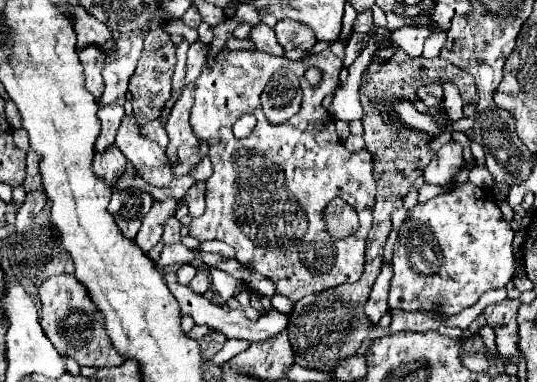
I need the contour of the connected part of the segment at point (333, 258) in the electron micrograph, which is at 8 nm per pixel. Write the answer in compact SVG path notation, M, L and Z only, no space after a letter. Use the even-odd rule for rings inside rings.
M221 49L215 55L213 65L211 67L205 65L201 69L201 75L195 81L191 127L199 139L209 143L209 159L213 163L213 175L207 179L207 211L199 219L193 219L189 223L189 235L199 241L217 239L231 245L237 251L237 261L241 265L269 277L277 285L277 293L297 303L297 299L305 295L319 293L343 283L355 283L361 277L365 241L371 229L371 213L375 207L375 179L369 151L367 149L357 153L347 151L335 131L335 121L331 119L329 111L321 105L323 97L337 89L339 71L343 67L343 61L337 55L333 55L331 49L297 63L299 73L305 73L309 67L317 67L321 71L323 81L319 85L307 83L307 99L303 99L301 111L295 115L295 119L289 119L281 125L273 125L269 123L269 119L265 119L259 95L265 87L265 81L269 81L277 69L285 69L287 65L293 67L293 63L289 63L287 59L279 59L263 51ZM245 113L253 113L257 117L257 125L253 127L247 139L237 139L231 127ZM335 197L349 203L359 215L359 231L349 235L347 239L333 239L325 227L323 211Z

